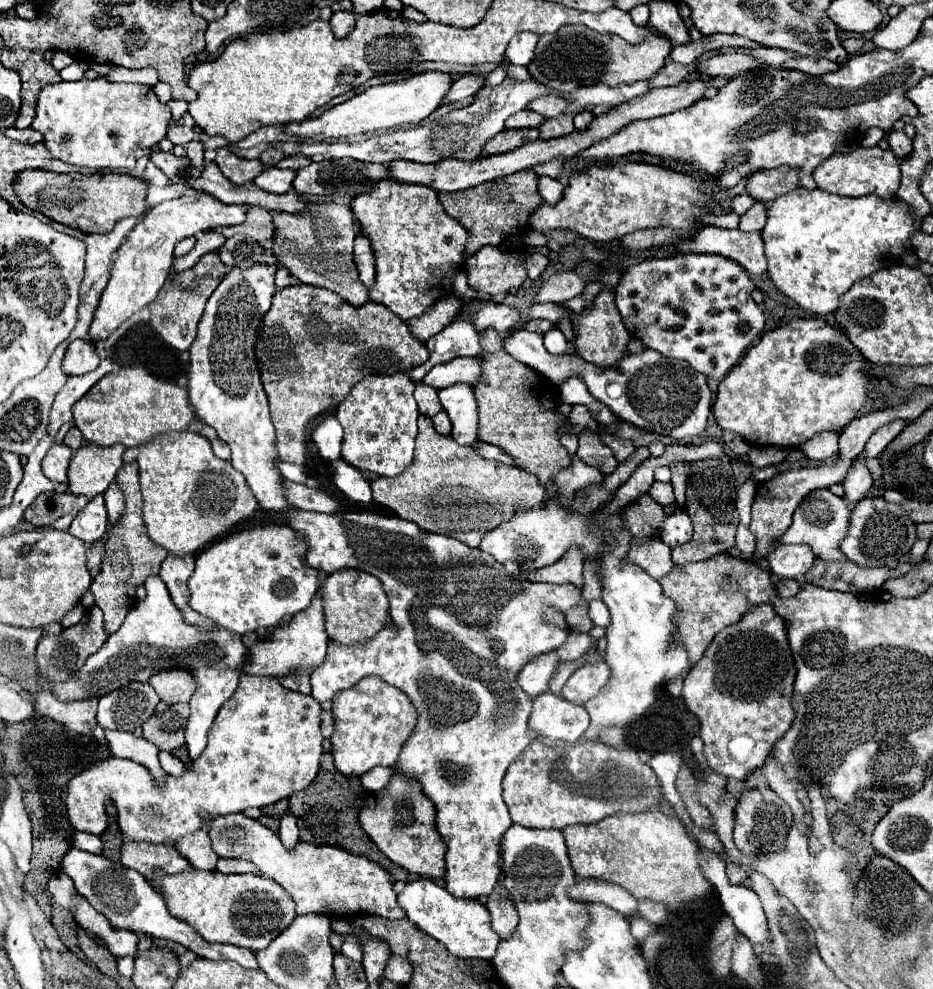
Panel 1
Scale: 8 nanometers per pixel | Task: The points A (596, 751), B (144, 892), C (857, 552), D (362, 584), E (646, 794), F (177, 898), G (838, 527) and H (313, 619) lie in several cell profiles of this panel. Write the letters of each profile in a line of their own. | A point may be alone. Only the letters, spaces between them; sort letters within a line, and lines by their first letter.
A E
B
C
D
F
G
H

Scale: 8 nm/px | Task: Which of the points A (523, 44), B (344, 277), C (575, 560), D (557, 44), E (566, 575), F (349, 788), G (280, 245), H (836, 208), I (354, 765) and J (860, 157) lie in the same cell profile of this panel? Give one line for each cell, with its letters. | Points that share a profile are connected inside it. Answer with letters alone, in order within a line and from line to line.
A
B G
C E
D
F
H
I
J

